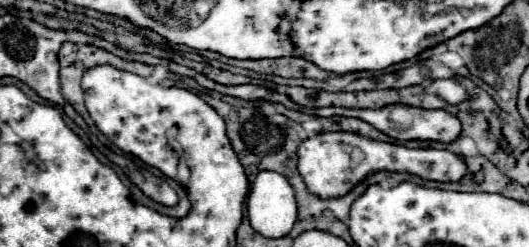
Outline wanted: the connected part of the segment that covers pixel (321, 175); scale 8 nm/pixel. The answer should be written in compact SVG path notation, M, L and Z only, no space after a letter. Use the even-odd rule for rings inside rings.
M349 131L317 133L315 137L305 139L299 145L297 155L299 155L299 173L305 179L305 185L309 187L309 191L313 191L313 195L321 195L323 199L333 195L345 195L365 175L381 169L415 173L423 179L433 179L433 181L459 181L467 171L463 157L447 149L435 149L435 147L409 149L405 145L367 139L359 133L349 133Z

